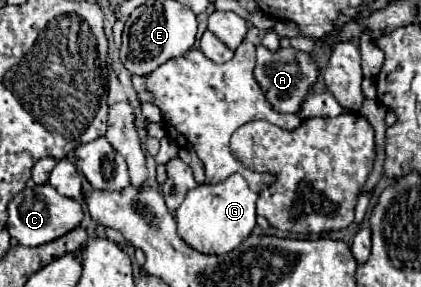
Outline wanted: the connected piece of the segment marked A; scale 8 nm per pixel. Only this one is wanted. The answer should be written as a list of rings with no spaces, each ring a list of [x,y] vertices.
[[[257,47],[257,67],[255,67],[255,81],[259,83],[263,97],[269,105],[279,113],[299,113],[299,103],[307,99],[307,91],[315,85],[319,75],[319,67],[315,65],[313,57],[305,51],[293,47],[279,47],[277,51],[269,51],[267,47]]]

